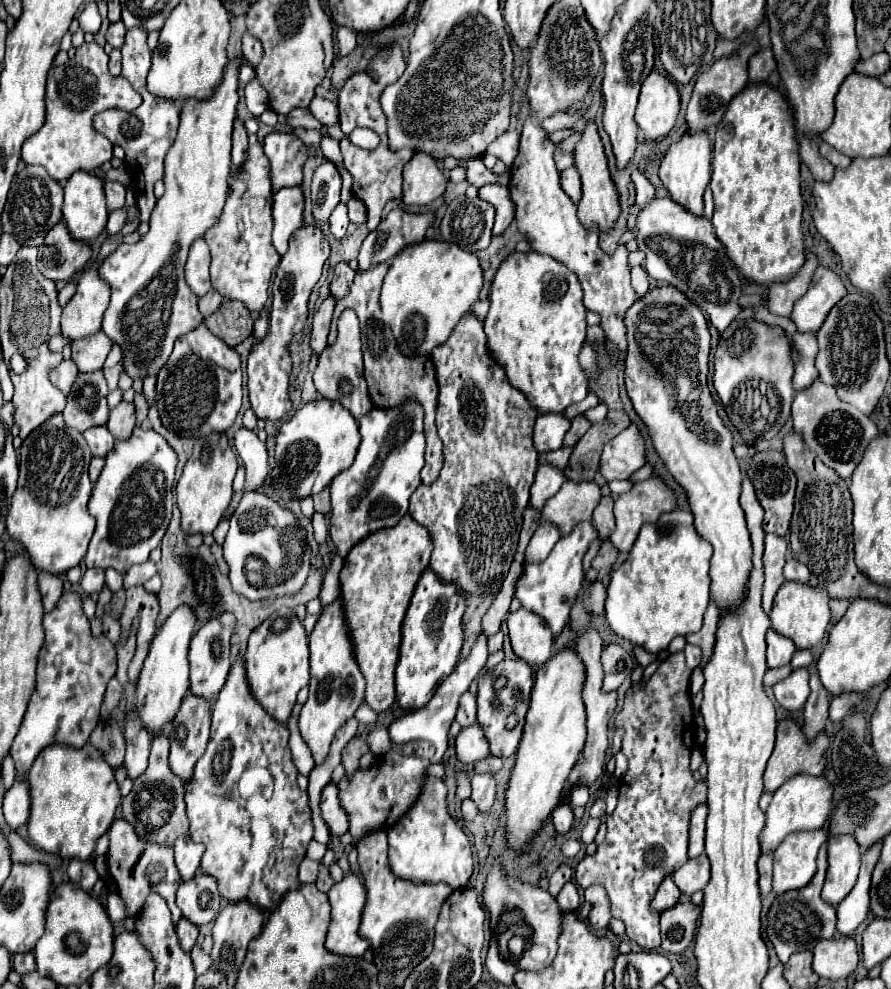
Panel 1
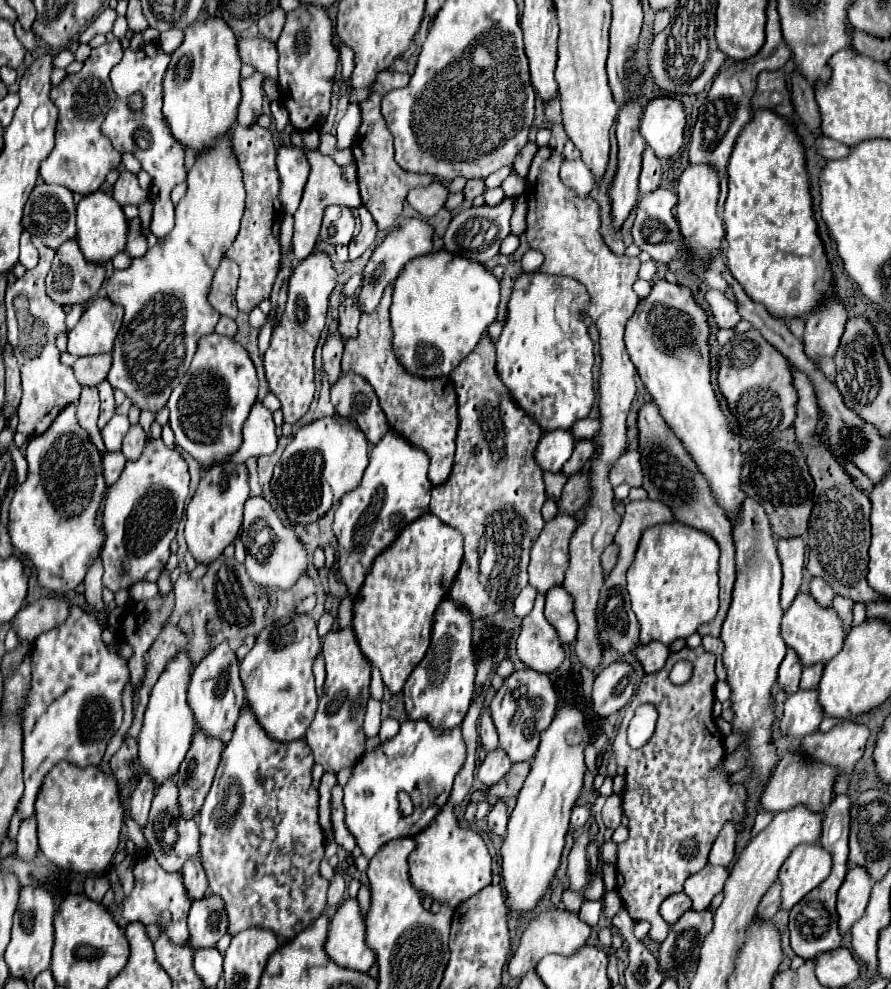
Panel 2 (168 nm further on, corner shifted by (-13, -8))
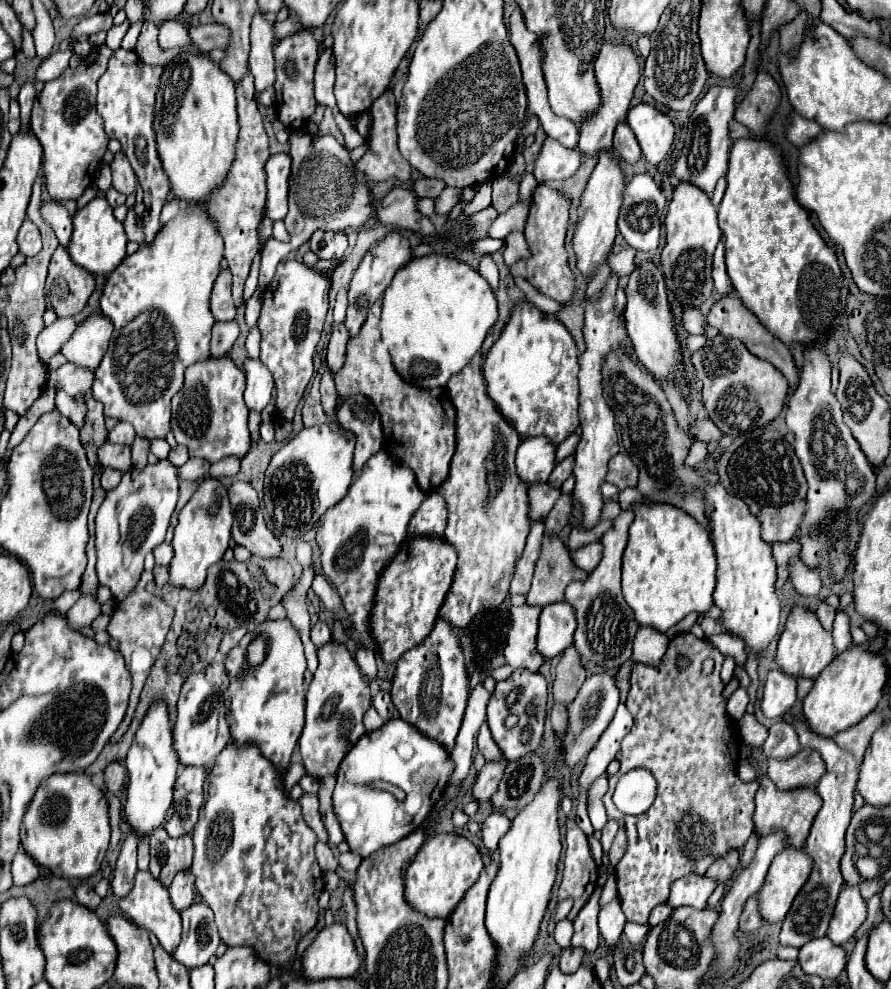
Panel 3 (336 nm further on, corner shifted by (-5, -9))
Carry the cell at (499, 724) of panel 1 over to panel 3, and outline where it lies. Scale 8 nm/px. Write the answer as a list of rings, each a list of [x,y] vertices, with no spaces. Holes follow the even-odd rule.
[[[516,669],[508,679],[496,683],[496,689],[488,701],[486,721],[506,761],[516,761],[540,747],[546,719],[546,697],[548,685],[544,675],[530,673],[528,669]]]

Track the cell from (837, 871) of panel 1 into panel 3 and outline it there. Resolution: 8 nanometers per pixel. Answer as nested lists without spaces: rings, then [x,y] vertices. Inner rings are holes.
[[[844,885],[836,907],[834,907],[834,915],[830,919],[830,927],[828,927],[828,937],[836,943],[842,945],[848,939],[852,939],[858,931],[858,927],[866,921],[866,901],[860,895],[858,887],[850,887]]]

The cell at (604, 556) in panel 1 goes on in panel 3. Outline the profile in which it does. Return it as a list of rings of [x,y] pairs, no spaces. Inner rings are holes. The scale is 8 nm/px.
[[[596,541],[596,543],[584,545],[582,549],[574,551],[574,553],[572,553],[572,559],[574,559],[574,563],[576,563],[580,569],[584,569],[584,571],[590,573],[590,571],[594,571],[594,569],[598,567],[598,563],[600,563],[600,559],[602,559],[602,553],[604,553],[602,543]]]

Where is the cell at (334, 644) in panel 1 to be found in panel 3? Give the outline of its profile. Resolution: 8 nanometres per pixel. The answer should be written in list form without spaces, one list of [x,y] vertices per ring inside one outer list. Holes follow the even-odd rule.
[[[328,641],[324,647],[318,647],[318,663],[320,665],[318,665],[314,679],[306,691],[305,723],[298,745],[300,745],[302,761],[304,761],[308,775],[322,779],[326,775],[336,775],[340,761],[358,743],[358,739],[366,735],[364,725],[362,725],[362,717],[370,707],[370,687],[364,681],[354,657],[350,655],[346,645],[342,645],[342,643]]]

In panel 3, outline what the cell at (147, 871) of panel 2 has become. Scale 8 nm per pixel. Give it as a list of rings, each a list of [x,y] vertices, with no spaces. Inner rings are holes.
[[[138,871],[138,873],[136,873],[136,879],[134,879],[134,883],[132,883],[132,891],[128,891],[128,895],[118,901],[118,907],[120,907],[120,911],[122,911],[128,919],[132,919],[138,927],[144,927],[146,931],[154,933],[154,935],[158,937],[160,945],[162,945],[168,953],[172,953],[172,951],[178,947],[178,943],[180,943],[180,933],[182,933],[180,913],[172,907],[172,901],[170,901],[170,895],[168,895],[166,887],[160,885],[158,879],[150,875],[150,871],[146,871],[146,873]]]

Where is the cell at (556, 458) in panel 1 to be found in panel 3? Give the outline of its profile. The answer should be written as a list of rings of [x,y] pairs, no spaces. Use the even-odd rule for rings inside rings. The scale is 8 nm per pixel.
[[[534,483],[530,485],[530,519],[538,521],[548,515],[548,511],[554,507],[556,499],[560,497],[560,489],[550,487],[548,483]]]

